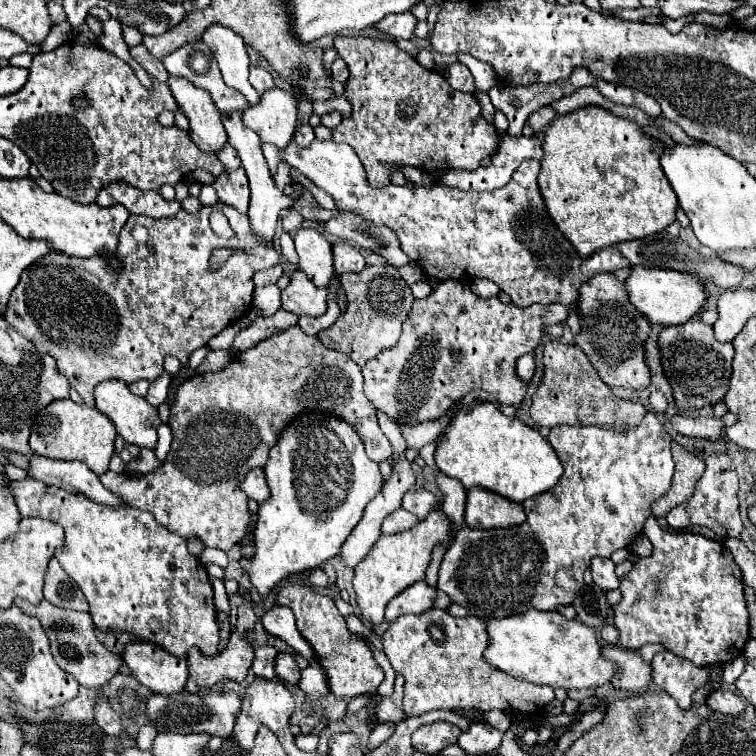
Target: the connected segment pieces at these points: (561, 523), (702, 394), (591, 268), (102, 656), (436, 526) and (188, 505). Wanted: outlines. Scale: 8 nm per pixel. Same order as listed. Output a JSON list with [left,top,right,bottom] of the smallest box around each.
[[437,411,673,621],[657,317,735,409],[261,139,629,307],[17,601,123,689],[353,509,451,625],[101,325,393,551]]

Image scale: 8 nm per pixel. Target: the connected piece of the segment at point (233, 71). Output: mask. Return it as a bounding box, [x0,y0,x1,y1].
[203,25,259,105]

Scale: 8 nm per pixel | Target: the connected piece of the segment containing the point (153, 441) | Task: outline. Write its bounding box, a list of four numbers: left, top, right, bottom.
[95,381,161,449]

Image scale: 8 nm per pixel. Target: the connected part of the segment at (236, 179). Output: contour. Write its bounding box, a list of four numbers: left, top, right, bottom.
[213,169,251,213]

